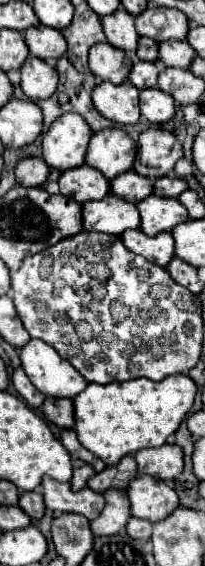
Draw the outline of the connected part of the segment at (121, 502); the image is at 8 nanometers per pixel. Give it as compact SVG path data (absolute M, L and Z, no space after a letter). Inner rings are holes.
M108 489L104 491L106 505L102 513L90 523L90 529L96 537L100 535L116 535L122 531L130 519L130 501L124 489Z

